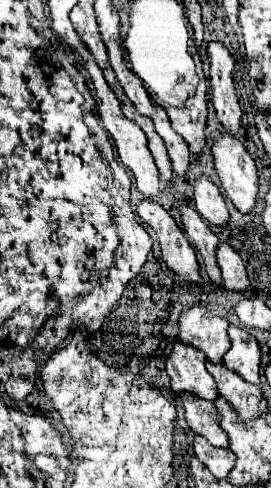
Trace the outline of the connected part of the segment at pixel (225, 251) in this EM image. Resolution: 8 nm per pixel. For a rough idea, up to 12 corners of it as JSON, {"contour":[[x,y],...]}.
{"contour":[[225,242],[217,248],[223,286],[245,292],[249,278],[241,256]]}

